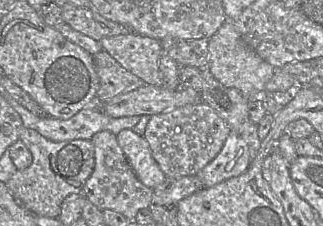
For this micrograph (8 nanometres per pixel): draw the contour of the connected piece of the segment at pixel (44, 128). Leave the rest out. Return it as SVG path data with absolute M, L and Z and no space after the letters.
M94 103L66 120L36 115L32 122L33 129L54 142L92 140L101 131L109 131L117 136L124 129L132 129L140 120L140 116L112 118L103 112L101 105Z

